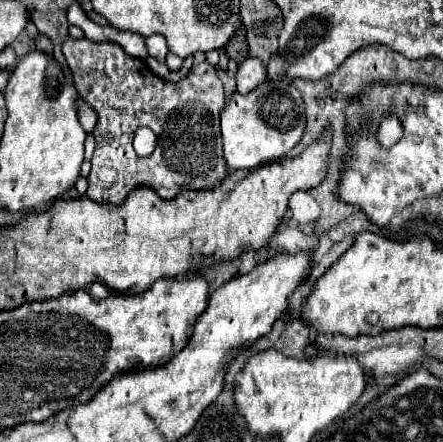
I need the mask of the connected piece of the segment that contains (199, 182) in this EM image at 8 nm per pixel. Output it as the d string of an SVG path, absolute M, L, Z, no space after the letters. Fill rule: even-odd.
M67 37L63 55L73 71L77 93L97 113L95 153L87 177L89 199L121 205L125 195L139 185L153 187L169 199L183 189L209 189L227 175L219 131L219 111L225 105L225 95L213 65L197 65L185 79L171 83L157 77L143 59L129 57L117 43ZM139 127L149 127L157 135L157 147L149 157L139 157L133 149L133 133Z

